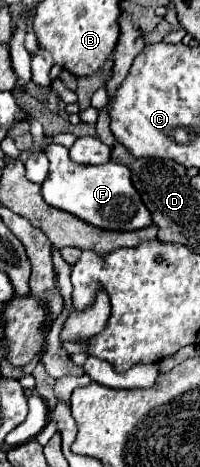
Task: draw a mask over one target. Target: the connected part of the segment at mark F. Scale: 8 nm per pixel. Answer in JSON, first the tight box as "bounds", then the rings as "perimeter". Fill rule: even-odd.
{"bounds":[41,143,153,231],"perimeter":[[[55,143],[41,149],[49,159],[49,175],[41,187],[43,199],[49,205],[71,213],[85,223],[111,231],[135,231],[153,225],[147,207],[131,183],[131,171],[127,171],[127,167],[115,161],[107,161],[103,165],[77,165],[69,159],[69,151],[65,147]]]}

